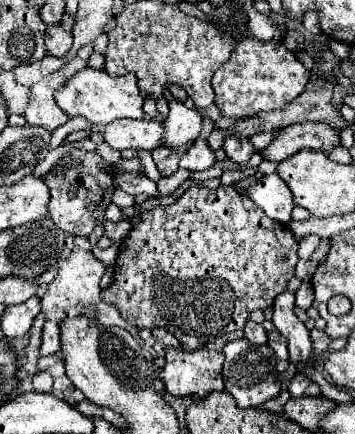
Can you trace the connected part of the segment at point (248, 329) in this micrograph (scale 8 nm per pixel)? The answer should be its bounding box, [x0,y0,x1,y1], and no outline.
[243,320,267,344]

